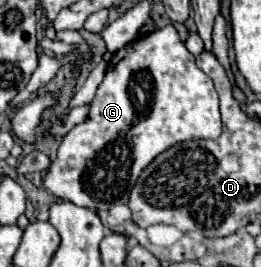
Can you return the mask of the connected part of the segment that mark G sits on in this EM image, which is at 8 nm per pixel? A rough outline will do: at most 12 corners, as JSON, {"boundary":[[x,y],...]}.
{"boundary":[[170,24],[112,54],[42,180],[128,204],[172,144],[218,138],[214,82]]}

